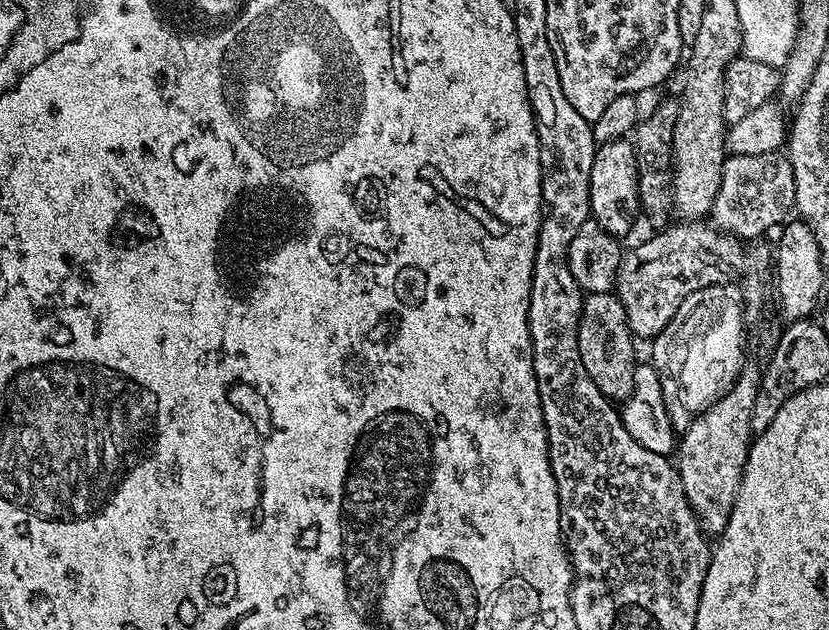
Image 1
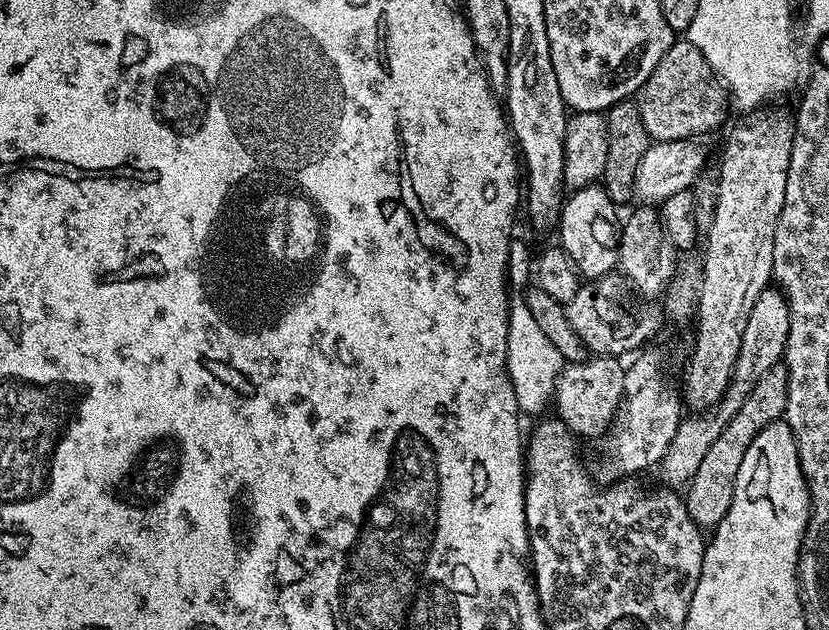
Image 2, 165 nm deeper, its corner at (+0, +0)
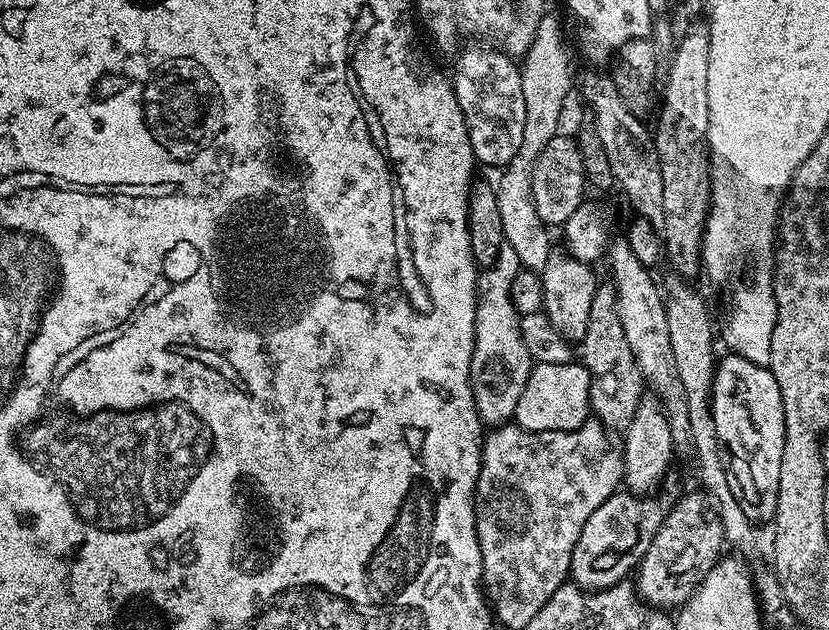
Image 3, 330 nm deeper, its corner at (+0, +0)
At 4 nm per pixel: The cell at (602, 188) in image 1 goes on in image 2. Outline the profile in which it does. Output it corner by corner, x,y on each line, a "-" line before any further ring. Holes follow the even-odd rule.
599,183
577,188
565,199
560,209
559,247
572,259
585,281
600,280
617,267
621,225
616,224
618,205

